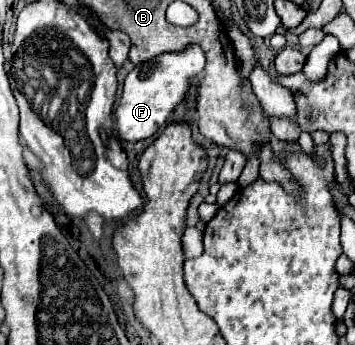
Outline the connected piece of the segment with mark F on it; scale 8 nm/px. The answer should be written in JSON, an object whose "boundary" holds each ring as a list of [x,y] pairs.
{"boundary":[[[189,44],[179,52],[165,52],[135,66],[123,84],[121,100],[115,110],[115,136],[119,140],[137,142],[151,138],[169,118],[169,114],[185,100],[193,78],[205,68],[205,52],[199,44]]]}

